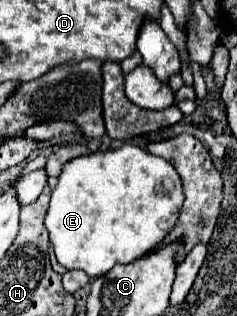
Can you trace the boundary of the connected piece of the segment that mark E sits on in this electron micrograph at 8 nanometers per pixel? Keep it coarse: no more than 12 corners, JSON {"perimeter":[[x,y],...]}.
{"perimeter":[[138,146],[66,162],[44,226],[90,278],[174,226],[182,182]]}

